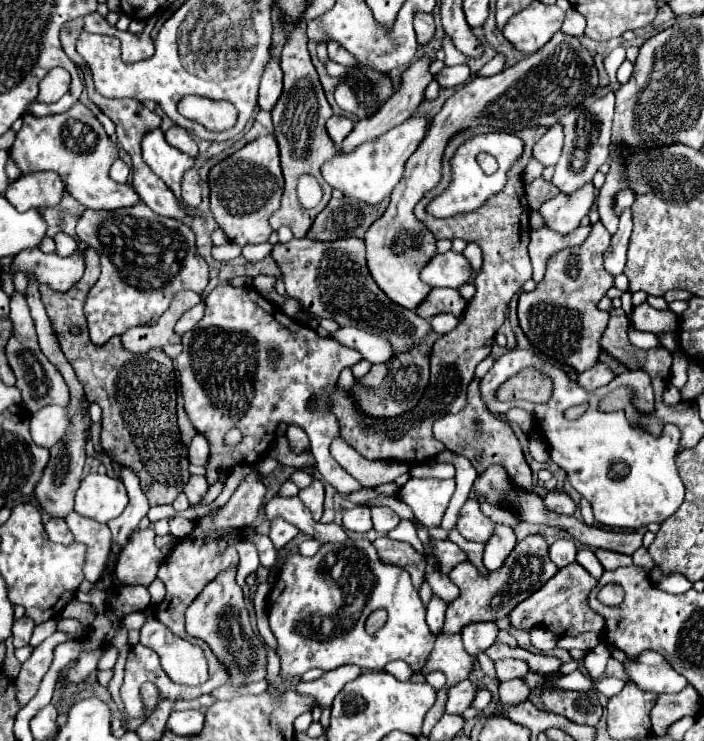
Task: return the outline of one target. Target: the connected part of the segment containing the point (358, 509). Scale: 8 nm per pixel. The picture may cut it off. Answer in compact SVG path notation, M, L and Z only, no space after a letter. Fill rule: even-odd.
M354 506L352 510L344 512L344 528L350 532L368 532L372 528L370 508L368 506Z

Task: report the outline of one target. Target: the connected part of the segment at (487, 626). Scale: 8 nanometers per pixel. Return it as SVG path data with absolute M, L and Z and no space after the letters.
M472 622L462 628L460 636L464 642L464 650L472 656L478 656L496 642L498 626L494 622Z

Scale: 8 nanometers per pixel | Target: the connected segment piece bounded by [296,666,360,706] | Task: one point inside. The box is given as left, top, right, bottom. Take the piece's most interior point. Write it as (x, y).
(324, 689)

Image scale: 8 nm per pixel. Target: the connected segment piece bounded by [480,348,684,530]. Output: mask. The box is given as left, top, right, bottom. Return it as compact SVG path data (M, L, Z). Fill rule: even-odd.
M510 350L504 356L500 356L490 372L480 382L480 396L486 408L492 414L506 414L512 406L524 408L534 414L536 428L542 430L550 444L550 458L566 470L570 484L590 502L594 510L596 522L602 522L610 528L622 528L622 530L640 530L648 526L650 522L664 522L668 516L672 516L682 500L684 500L684 484L678 476L674 456L678 452L680 442L680 430L672 424L664 424L662 436L654 438L646 434L640 428L632 428L626 422L624 410L618 412L602 412L600 400L606 398L616 388L628 388L632 390L632 404L640 414L652 414L654 412L654 392L648 374L644 370L624 372L616 376L608 386L588 394L584 392L574 380L570 380L568 372L560 366L560 363L550 360L543 354L536 354L534 350ZM524 368L538 368L548 376L554 384L552 396L544 404L534 402L498 402L496 390L506 382L506 378L516 376ZM590 402L588 410L578 420L566 420L564 410L574 406Z

